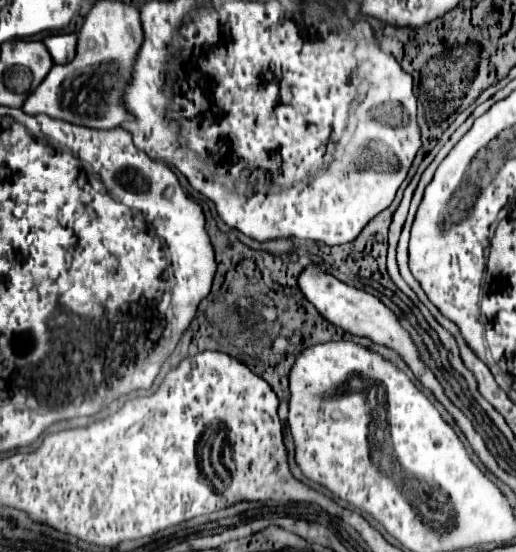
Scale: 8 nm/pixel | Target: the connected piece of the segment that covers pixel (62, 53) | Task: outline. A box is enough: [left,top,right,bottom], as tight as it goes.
[44,34,76,64]

